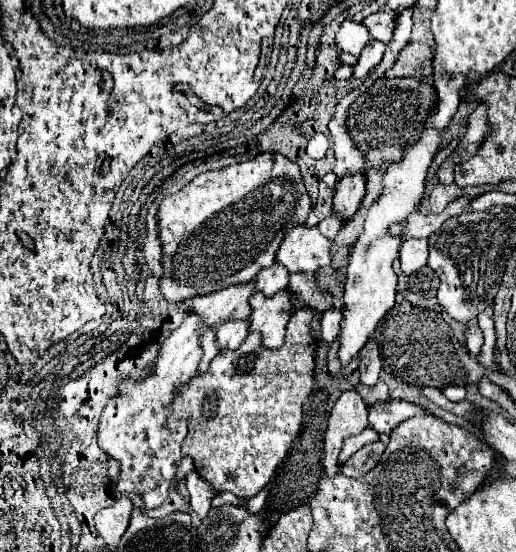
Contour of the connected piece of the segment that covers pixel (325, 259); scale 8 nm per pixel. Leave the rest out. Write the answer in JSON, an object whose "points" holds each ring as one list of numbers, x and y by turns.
{"points":[[293,227,293,231,285,231,285,237,277,249,277,255,275,255,275,261,285,265,287,271,303,271,303,273,313,273,317,271,317,267,327,267,331,263,331,255,329,255,329,249,331,249,331,241,325,239,317,227]]}

